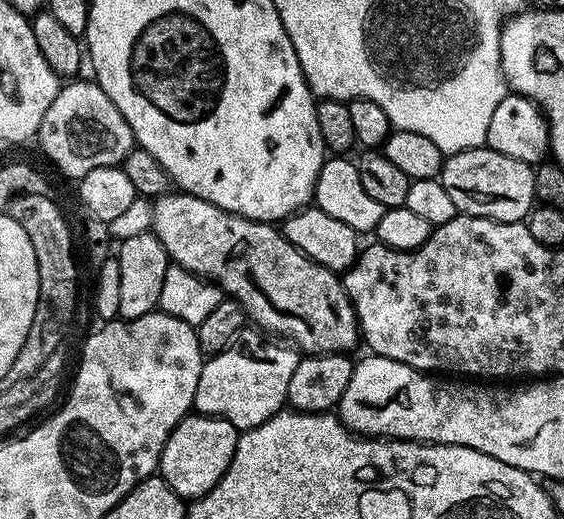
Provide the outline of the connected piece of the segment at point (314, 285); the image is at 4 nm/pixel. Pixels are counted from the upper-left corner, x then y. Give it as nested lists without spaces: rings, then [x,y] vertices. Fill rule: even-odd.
[[[180,189],[168,195],[156,196],[152,200],[152,205],[151,231],[163,245],[170,260],[176,266],[202,276],[210,283],[217,284],[226,296],[232,297],[235,301],[239,301],[239,305],[243,305],[246,316],[252,322],[254,319],[258,323],[254,323],[258,328],[266,332],[274,331],[274,333],[269,333],[284,337],[286,340],[294,339],[294,341],[289,341],[296,344],[302,352],[314,355],[349,353],[352,352],[352,347],[359,343],[357,314],[347,297],[344,282],[339,278],[338,272],[311,261],[311,257],[295,249],[295,245],[291,245],[291,241],[287,241],[274,224],[260,223],[230,211],[224,211],[211,205],[211,201],[203,201],[194,195],[186,195]]]

